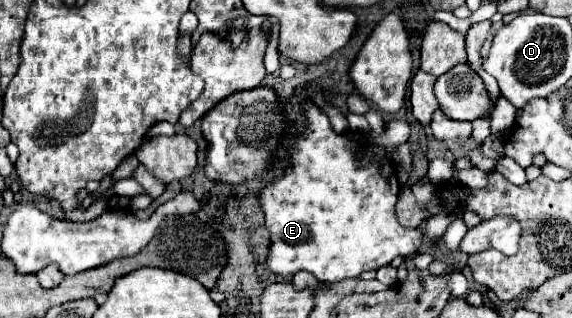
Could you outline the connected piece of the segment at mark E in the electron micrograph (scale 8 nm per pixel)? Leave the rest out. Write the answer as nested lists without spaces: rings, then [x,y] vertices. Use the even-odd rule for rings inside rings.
[[[305,105],[307,127],[293,143],[291,167],[269,181],[261,189],[261,205],[265,211],[265,225],[271,237],[265,267],[277,277],[289,277],[297,271],[309,271],[317,281],[333,283],[349,277],[359,277],[365,271],[389,265],[397,255],[415,255],[423,243],[421,229],[401,227],[395,219],[395,201],[399,195],[397,171],[391,163],[383,165],[357,165],[355,153],[363,145],[365,137],[355,133],[339,135],[331,129],[327,115],[315,107]]]

